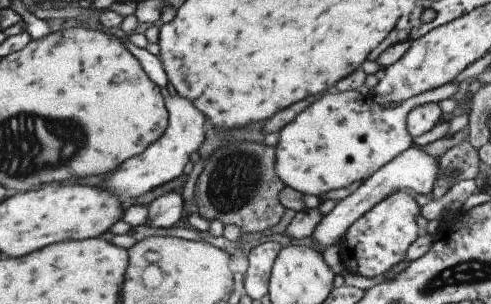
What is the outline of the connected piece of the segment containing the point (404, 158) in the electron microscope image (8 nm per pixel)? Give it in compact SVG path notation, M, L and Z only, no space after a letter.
M412 144L400 154L397 154L388 164L382 166L363 180L360 185L348 194L344 199L336 202L332 210L327 214L322 215L320 222L316 224L316 228L312 231L311 238L314 244L318 246L333 245L336 243L336 238L340 238L346 233L347 228L357 218L360 218L367 210L370 210L377 202L386 198L389 194L400 189L412 190L416 194L430 194L432 186L434 186L434 178L436 178L436 170L439 168L439 159L435 156L426 154L422 148Z

